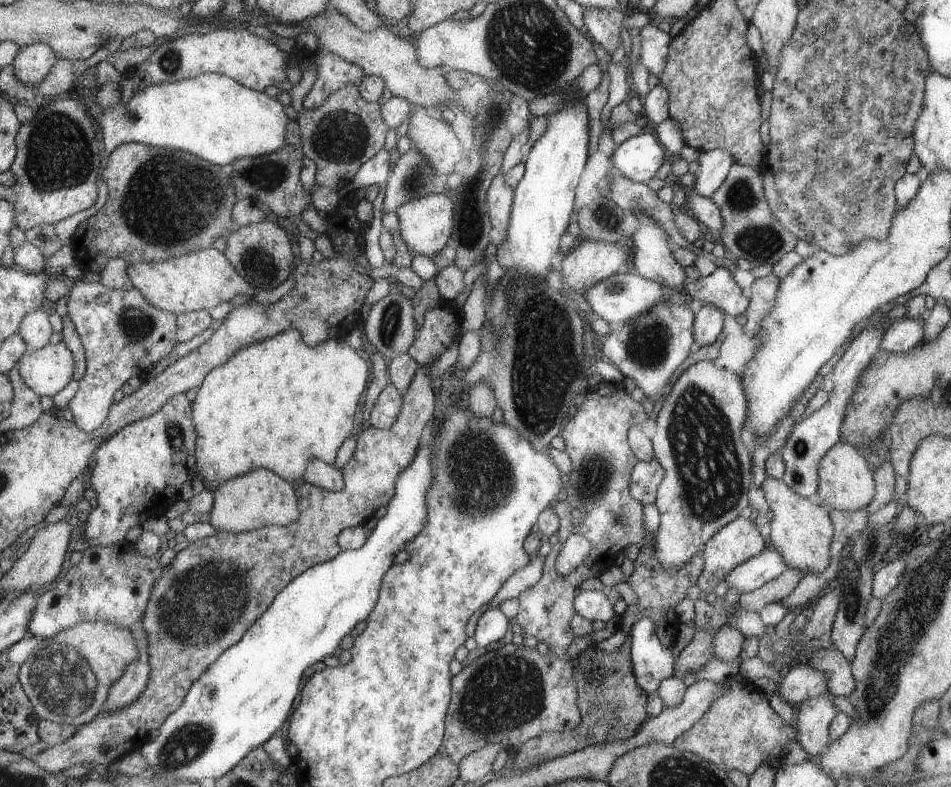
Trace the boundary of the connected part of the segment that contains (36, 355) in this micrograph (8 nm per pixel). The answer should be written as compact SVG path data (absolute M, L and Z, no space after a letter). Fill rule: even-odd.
M49 344L19 360L19 374L39 397L61 392L75 372L75 354L64 344Z

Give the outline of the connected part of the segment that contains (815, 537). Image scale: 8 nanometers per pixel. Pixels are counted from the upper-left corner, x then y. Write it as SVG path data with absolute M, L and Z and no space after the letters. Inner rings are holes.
M766 477L761 486L765 502L771 515L770 546L777 548L788 568L818 574L829 564L829 542L833 536L833 526L827 512L812 500L798 496L789 485L781 480Z

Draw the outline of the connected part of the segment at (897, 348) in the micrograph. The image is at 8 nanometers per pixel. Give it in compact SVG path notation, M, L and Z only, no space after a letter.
M906 316L895 319L881 336L876 352L887 352L887 354L909 352L921 341L923 322L924 320L909 320Z

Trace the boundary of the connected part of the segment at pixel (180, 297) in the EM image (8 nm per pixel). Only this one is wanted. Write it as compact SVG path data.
M201 248L198 252L176 255L164 262L141 262L129 265L126 269L133 288L146 298L154 308L179 315L190 311L209 310L222 302L228 302L234 296L253 297L257 292L243 280L225 254L215 248Z

